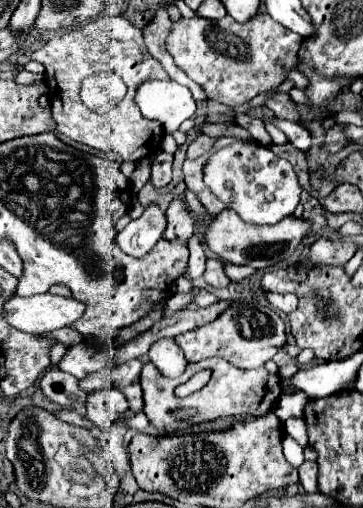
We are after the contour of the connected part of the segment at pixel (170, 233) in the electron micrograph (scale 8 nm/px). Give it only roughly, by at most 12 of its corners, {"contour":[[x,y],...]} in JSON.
{"contour":[[181,196],[167,208],[167,240],[189,240],[193,216]]}

